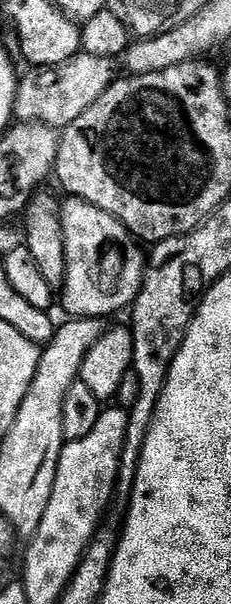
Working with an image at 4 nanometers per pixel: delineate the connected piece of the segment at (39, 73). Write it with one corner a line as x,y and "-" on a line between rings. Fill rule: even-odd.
79,52
58,66
27,69
25,74
32,78
34,124
38,124
38,116
84,116
84,112
88,112
88,108
92,108
92,104
96,104
96,100
100,100
100,96
104,96
104,92
116,81
114,66
115,63
109,58
-
78,62
86,62
86,70
78,72

